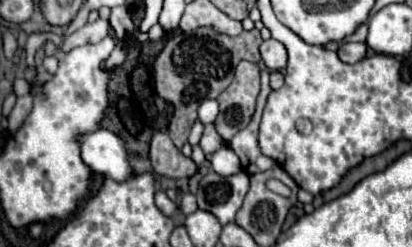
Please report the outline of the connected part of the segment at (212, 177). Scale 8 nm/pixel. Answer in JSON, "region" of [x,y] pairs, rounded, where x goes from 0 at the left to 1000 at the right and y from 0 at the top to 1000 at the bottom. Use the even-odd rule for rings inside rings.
{"region":[[[502,696],[483,729],[473,802],[488,850],[522,866],[536,907],[556,907],[570,891],[570,866],[590,826],[600,761],[604,761],[604,713],[595,696],[566,704],[556,721],[532,713],[522,696]]]}

